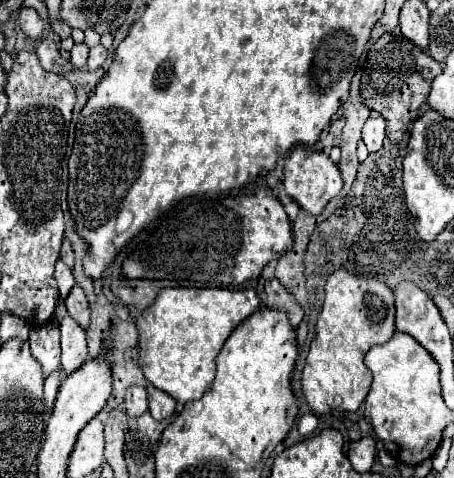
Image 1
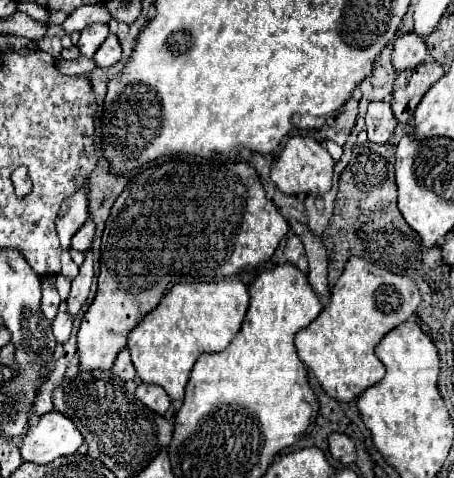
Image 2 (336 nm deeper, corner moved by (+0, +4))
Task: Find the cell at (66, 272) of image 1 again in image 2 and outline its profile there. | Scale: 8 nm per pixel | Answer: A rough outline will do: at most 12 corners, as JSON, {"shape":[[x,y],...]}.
{"shape":[[87,187],[63,201],[57,215],[61,249],[89,219]]}

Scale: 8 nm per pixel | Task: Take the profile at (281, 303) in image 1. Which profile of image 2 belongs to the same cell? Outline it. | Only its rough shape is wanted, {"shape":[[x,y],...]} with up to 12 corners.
{"shape":[[289,235],[285,259],[307,273],[307,255],[297,235]]}

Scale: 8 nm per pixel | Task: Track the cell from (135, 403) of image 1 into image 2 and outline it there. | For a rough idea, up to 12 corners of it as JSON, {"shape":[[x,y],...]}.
{"shape":[[121,349],[111,373],[121,381],[135,381],[137,373],[129,349]]}

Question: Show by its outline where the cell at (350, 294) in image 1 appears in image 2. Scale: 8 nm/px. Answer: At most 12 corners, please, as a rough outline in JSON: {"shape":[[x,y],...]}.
{"shape":[[351,257],[297,333],[329,397],[385,375],[379,337],[413,317],[415,281]]}

